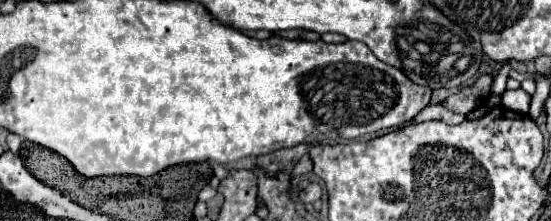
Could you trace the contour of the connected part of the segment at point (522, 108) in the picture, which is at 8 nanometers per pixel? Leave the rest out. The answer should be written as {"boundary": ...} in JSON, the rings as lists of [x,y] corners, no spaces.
{"boundary":[[[518,88],[518,90],[506,90],[502,94],[502,106],[506,106],[508,110],[514,110],[518,114],[528,114],[530,94],[526,94],[522,88]]]}

